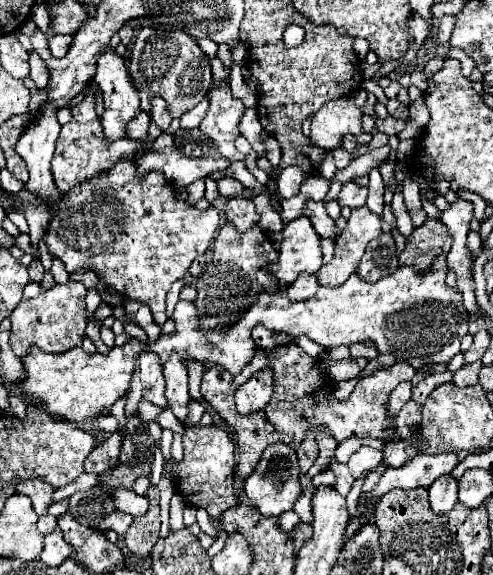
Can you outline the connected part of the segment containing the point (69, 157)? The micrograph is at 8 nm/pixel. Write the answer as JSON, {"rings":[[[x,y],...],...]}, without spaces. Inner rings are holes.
{"rings":[[[87,86],[87,94],[85,94],[83,102],[73,106],[71,114],[73,114],[73,118],[61,128],[61,134],[57,138],[57,150],[55,150],[55,156],[51,160],[53,180],[61,192],[67,192],[75,184],[91,180],[93,176],[109,170],[119,160],[135,158],[137,150],[139,150],[139,142],[133,138],[119,138],[113,144],[107,142],[101,120],[95,114],[95,92],[89,86]]]}

